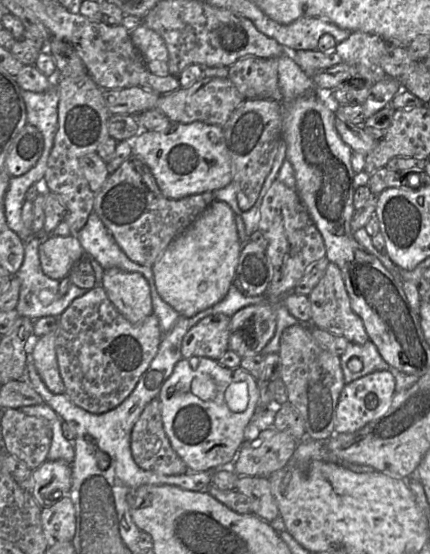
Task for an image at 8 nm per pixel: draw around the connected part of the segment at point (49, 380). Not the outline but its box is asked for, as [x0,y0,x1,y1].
[29,324,65,394]

